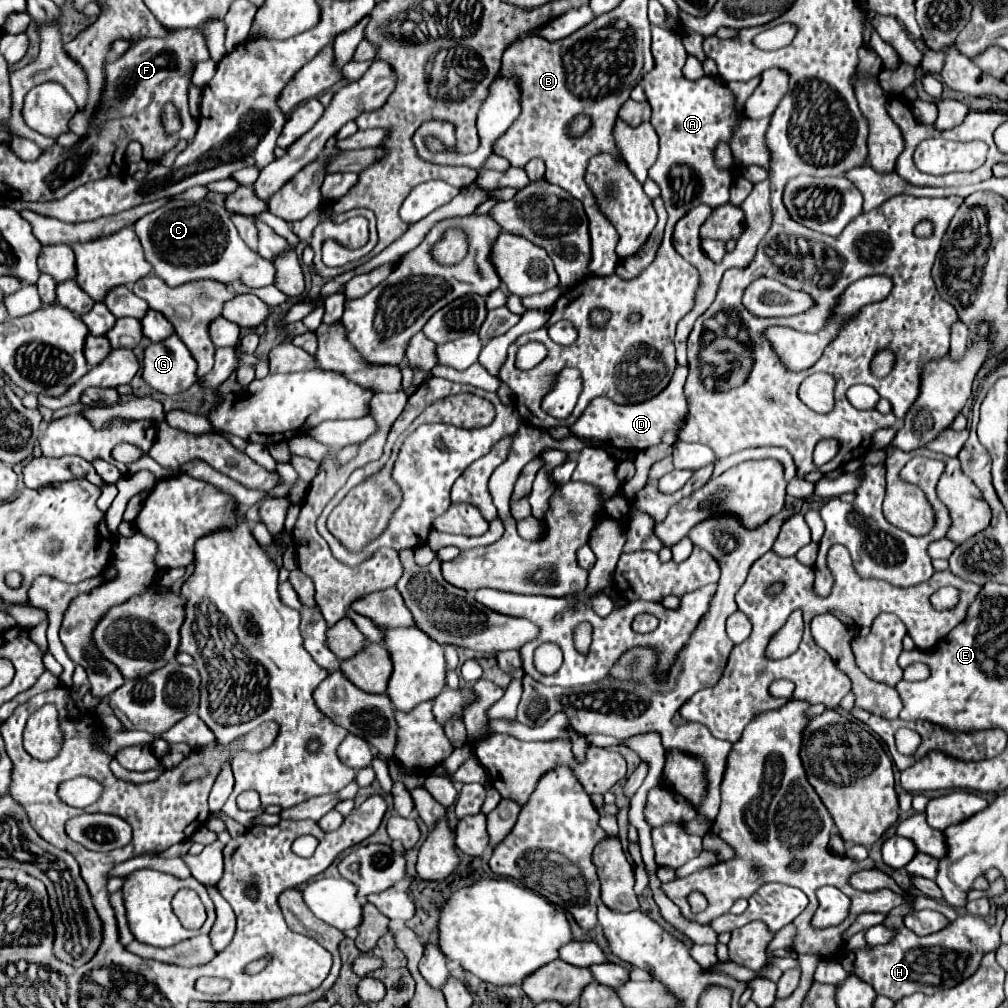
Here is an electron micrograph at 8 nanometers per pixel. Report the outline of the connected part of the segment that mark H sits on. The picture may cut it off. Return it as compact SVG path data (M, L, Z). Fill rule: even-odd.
M895 908L887 914L885 924L899 928L895 940L885 946L875 946L871 950L857 950L855 952L855 974L869 982L877 994L891 998L893 1002L901 1000L903 996L909 996L913 992L921 994L935 994L939 990L947 990L969 978L983 958L983 954L997 950L1000 929L1006 919L1004 909L997 910L996 923L989 926L981 916L961 914L955 922L951 922L947 928L929 934L929 936L917 936L915 932L907 930L903 926L903 916L907 908Z

